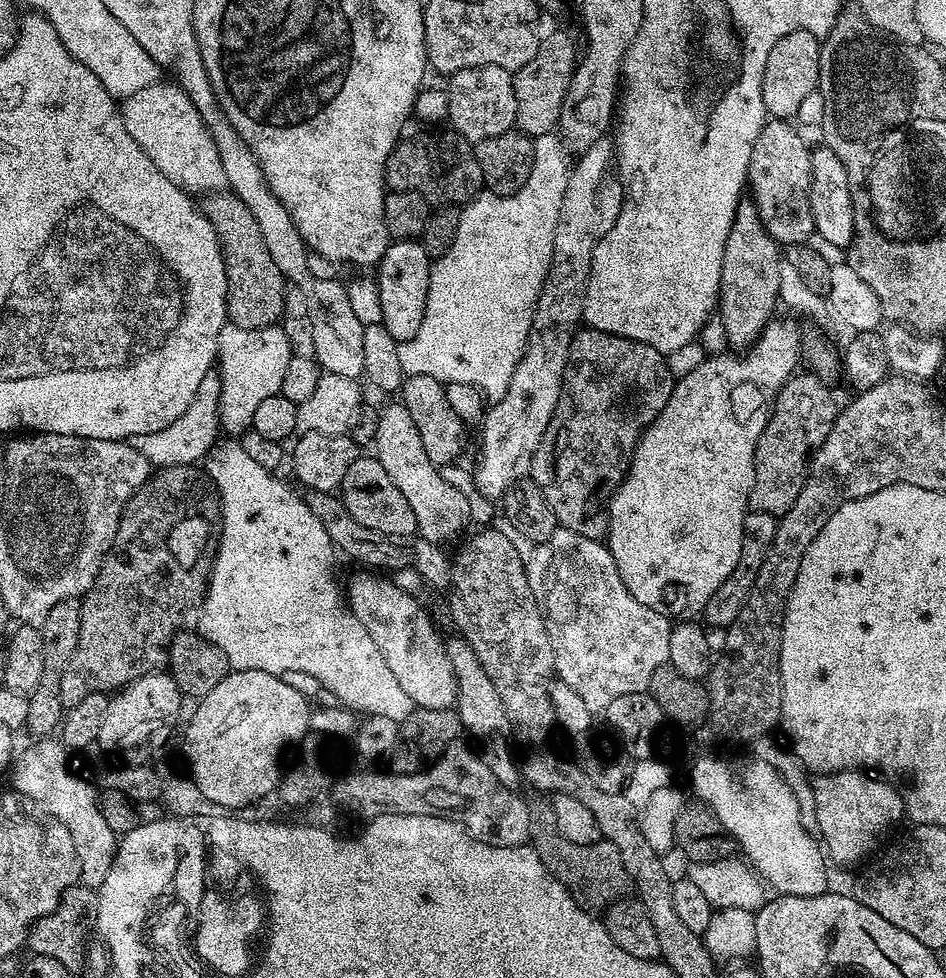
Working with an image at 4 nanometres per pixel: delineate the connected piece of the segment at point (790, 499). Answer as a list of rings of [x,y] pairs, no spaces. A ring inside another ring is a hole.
[[[797,371],[775,393],[774,407],[754,450],[754,486],[748,499],[751,511],[779,518],[794,506],[794,498],[802,494],[812,456],[826,442],[826,434],[836,421],[838,403],[824,385],[827,383],[815,371],[807,371]]]

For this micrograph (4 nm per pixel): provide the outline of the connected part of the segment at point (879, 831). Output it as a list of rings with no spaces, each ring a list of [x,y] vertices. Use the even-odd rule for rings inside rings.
[[[845,770],[817,775],[815,780],[816,785],[812,788],[812,808],[816,811],[815,831],[818,836],[820,831],[819,839],[833,865],[867,861],[885,843],[884,835],[900,819],[905,819],[901,789],[879,775],[864,770]]]

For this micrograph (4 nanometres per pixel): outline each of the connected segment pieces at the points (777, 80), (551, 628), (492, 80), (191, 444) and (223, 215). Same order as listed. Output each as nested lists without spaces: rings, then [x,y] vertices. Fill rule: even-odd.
[[[794,30],[786,34],[786,38],[778,38],[778,42],[774,42],[774,50],[770,50],[770,58],[766,58],[766,70],[762,74],[762,102],[769,117],[777,120],[795,118],[798,106],[802,106],[811,92],[817,91],[821,43],[821,37],[806,30]]]
[[[557,527],[552,537],[535,545],[531,551],[526,556],[528,585],[554,650],[558,679],[571,686],[582,702],[593,710],[607,709],[610,702],[624,694],[647,692],[654,670],[668,663],[673,621],[650,610],[650,606],[642,606],[642,602],[626,590],[618,574],[618,566],[614,566],[614,558],[601,541],[571,532],[569,528]]]
[[[463,68],[447,77],[448,85],[448,118],[447,123],[455,131],[463,134],[465,141],[485,140],[488,136],[506,134],[516,128],[518,98],[514,98],[513,73],[507,68]]]
[[[213,370],[202,378],[198,385],[198,391],[186,406],[182,418],[175,420],[166,430],[154,430],[154,434],[138,434],[133,436],[131,444],[141,452],[154,466],[178,466],[179,464],[196,464],[203,461],[206,453],[209,452],[218,437],[221,435],[220,426],[220,373]]]
[[[230,190],[209,192],[203,200],[204,217],[214,226],[214,234],[224,255],[228,275],[229,321],[242,330],[254,330],[261,321],[271,321],[268,319],[271,318],[272,312],[268,308],[283,306],[286,287],[284,275],[278,270],[274,258],[270,258],[270,253],[266,251],[262,230],[258,230],[258,222],[254,222],[254,214],[250,214],[246,202],[242,202]],[[236,304],[248,305],[239,308]]]

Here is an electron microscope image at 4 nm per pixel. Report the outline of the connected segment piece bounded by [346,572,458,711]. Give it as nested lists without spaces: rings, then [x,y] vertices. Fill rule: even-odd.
[[[370,572],[361,573],[351,580],[348,592],[346,588],[355,623],[363,626],[381,650],[394,678],[415,707],[451,709],[458,698],[456,675],[449,662],[447,647],[427,612],[418,604],[418,598],[402,591],[393,581],[380,580]]]

